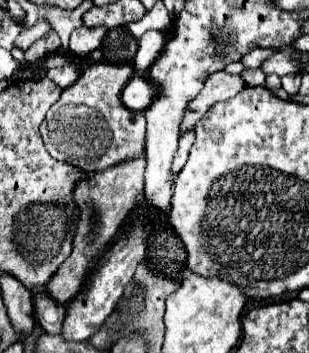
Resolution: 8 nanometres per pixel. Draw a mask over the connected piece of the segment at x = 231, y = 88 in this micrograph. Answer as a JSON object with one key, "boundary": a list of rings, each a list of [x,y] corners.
{"boundary":[[[216,71],[212,73],[206,83],[204,89],[198,93],[198,97],[194,101],[190,101],[186,113],[184,113],[184,121],[180,125],[180,133],[190,131],[196,121],[200,117],[204,117],[204,113],[218,101],[226,101],[230,97],[234,97],[236,93],[240,93],[240,89],[244,89],[244,79],[240,75],[232,75],[226,71]]]}

